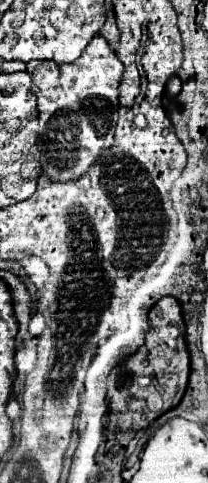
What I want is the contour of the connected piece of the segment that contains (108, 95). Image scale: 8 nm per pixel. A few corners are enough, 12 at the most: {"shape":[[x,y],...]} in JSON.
{"shape":[[27,63],[41,171],[79,179],[113,145],[123,63]]}

